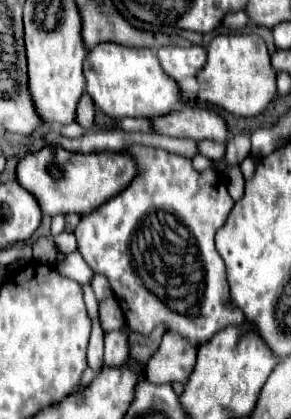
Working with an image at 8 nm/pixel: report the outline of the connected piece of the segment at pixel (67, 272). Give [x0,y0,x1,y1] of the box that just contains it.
[56,250,94,284]

